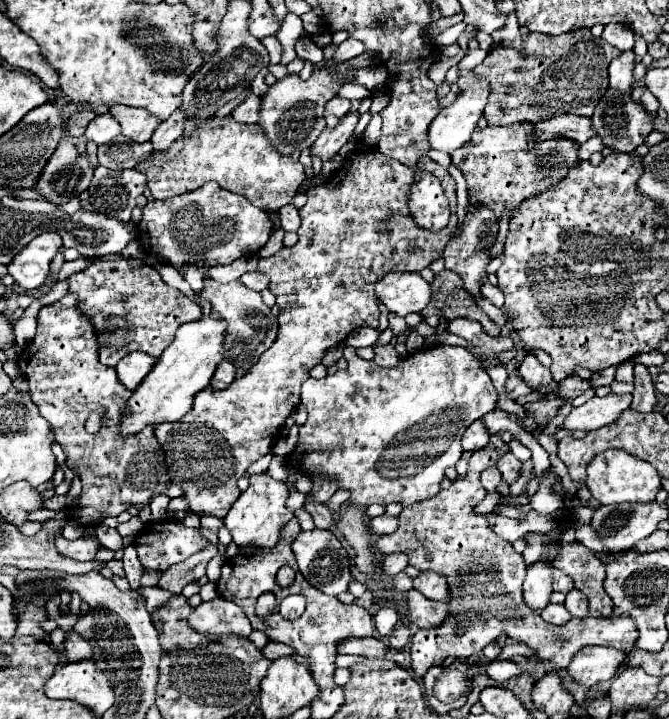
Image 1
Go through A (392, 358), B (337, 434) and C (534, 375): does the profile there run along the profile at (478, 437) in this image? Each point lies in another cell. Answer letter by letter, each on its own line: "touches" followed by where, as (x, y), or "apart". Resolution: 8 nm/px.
A: apart
B: touches (464, 433)
C: apart

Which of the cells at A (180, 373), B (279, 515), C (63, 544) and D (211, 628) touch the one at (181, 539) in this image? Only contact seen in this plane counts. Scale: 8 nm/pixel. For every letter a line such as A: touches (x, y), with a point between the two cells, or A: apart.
A: apart
B: apart
C: apart
D: apart

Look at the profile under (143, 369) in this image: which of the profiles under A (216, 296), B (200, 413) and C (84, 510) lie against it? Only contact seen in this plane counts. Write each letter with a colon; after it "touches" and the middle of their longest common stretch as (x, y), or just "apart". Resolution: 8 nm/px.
A: apart
B: apart
C: touches (125, 386)

